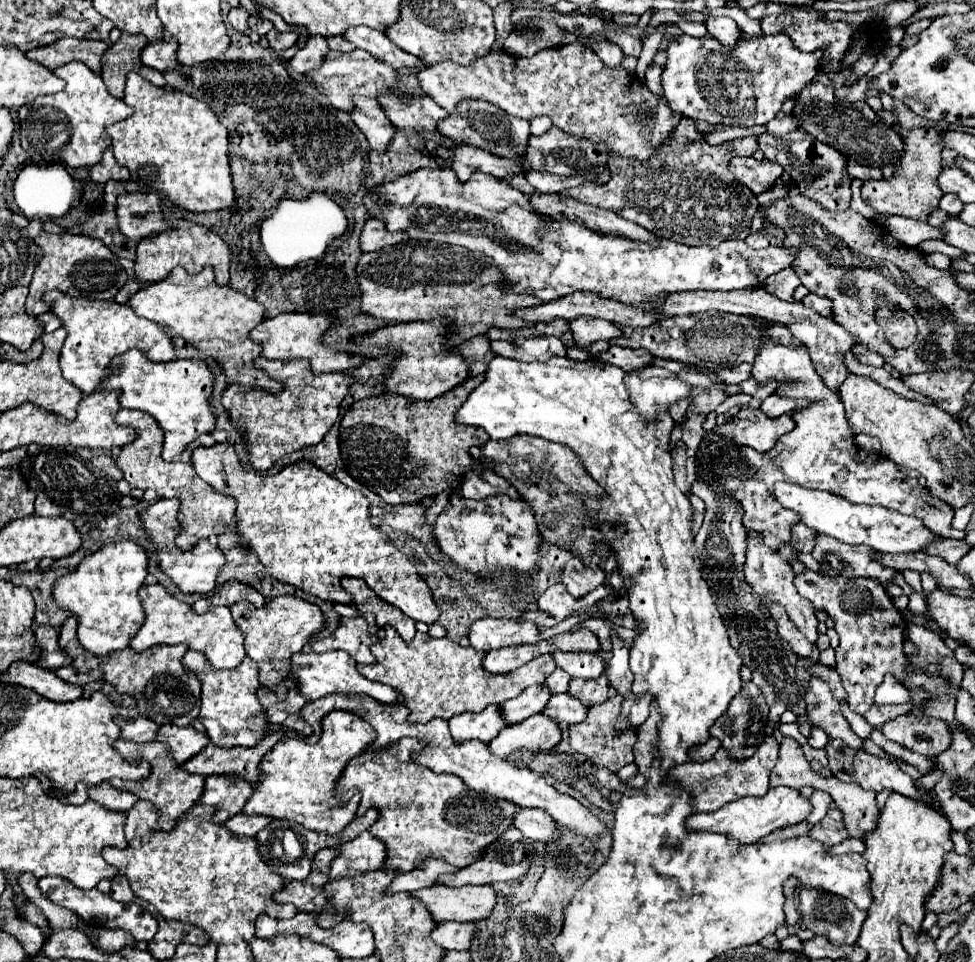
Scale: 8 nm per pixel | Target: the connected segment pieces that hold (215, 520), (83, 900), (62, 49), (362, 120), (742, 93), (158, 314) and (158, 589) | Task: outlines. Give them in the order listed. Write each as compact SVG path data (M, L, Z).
M120 409L116 415L116 421L122 425L132 425L136 433L136 441L130 445L124 445L120 455L116 457L118 467L124 471L124 479L138 489L152 489L158 493L158 497L176 497L180 499L180 519L182 519L182 531L176 537L176 545L180 549L192 549L200 539L218 537L222 535L232 523L236 513L236 501L232 497L226 497L212 489L208 483L204 483L196 473L192 465L186 463L168 463L162 459L162 445L164 445L164 433L162 427L154 417L148 413L140 413L136 409Z
M42 877L40 879L40 889L50 901L54 901L60 907L66 907L66 909L74 911L88 925L110 927L110 929L126 929L126 931L134 933L136 941L152 941L156 931L158 931L158 921L146 909L142 909L136 903L118 903L110 895L100 893L98 889L90 889L90 891L78 889L68 879L62 879L62 877Z
M62 37L60 41L54 41L50 45L38 47L28 51L26 55L38 63L42 63L48 69L62 67L70 61L82 61L86 63L94 73L100 73L100 57L108 45L104 41L86 41L86 39L74 39L74 37Z
M358 97L358 109L350 111L350 117L358 125L358 129L366 135L366 139L374 151L384 153L388 149L388 143L396 129L376 99Z
M784 33L770 35L770 37L742 37L742 45L734 49L734 53L726 53L722 45L714 37L694 39L690 35L680 35L672 39L666 47L668 63L662 73L662 87L664 97L670 105L670 109L682 113L684 117L706 121L706 123L720 123L728 127L752 127L752 125L766 125L776 117L782 103L786 99L794 99L796 93L800 93L818 73L820 65L820 51L814 53L802 53L798 51L790 37L784 37Z
M206 267L196 275L188 275L184 269L174 269L166 281L152 283L150 287L144 287L132 295L128 307L132 307L138 317L150 319L162 327L170 327L206 357L216 359L224 367L228 383L256 385L264 391L282 391L282 381L276 383L262 369L254 367L254 359L262 355L262 347L250 339L250 331L266 319L264 305L230 287L216 285L214 269Z
M144 585L138 593L146 609L146 623L130 643L134 651L146 651L152 645L186 643L190 649L202 651L208 661L218 669L234 669L246 657L244 635L236 627L230 607L212 607L204 615L198 615L192 605L178 601L172 593L168 593L164 585Z

